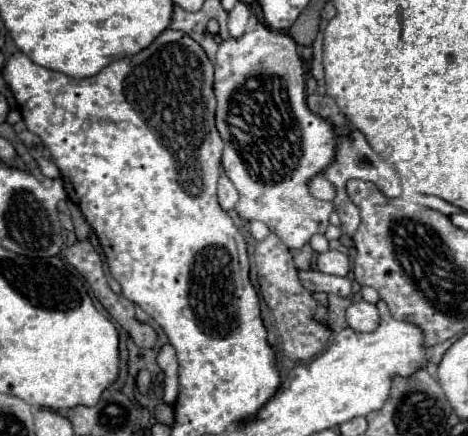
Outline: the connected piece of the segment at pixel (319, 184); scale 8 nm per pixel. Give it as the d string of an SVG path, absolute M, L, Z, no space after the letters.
M321 173L315 175L315 177L311 179L311 183L309 183L309 191L311 191L311 195L313 195L315 199L331 201L331 199L335 197L335 187L333 187Z

